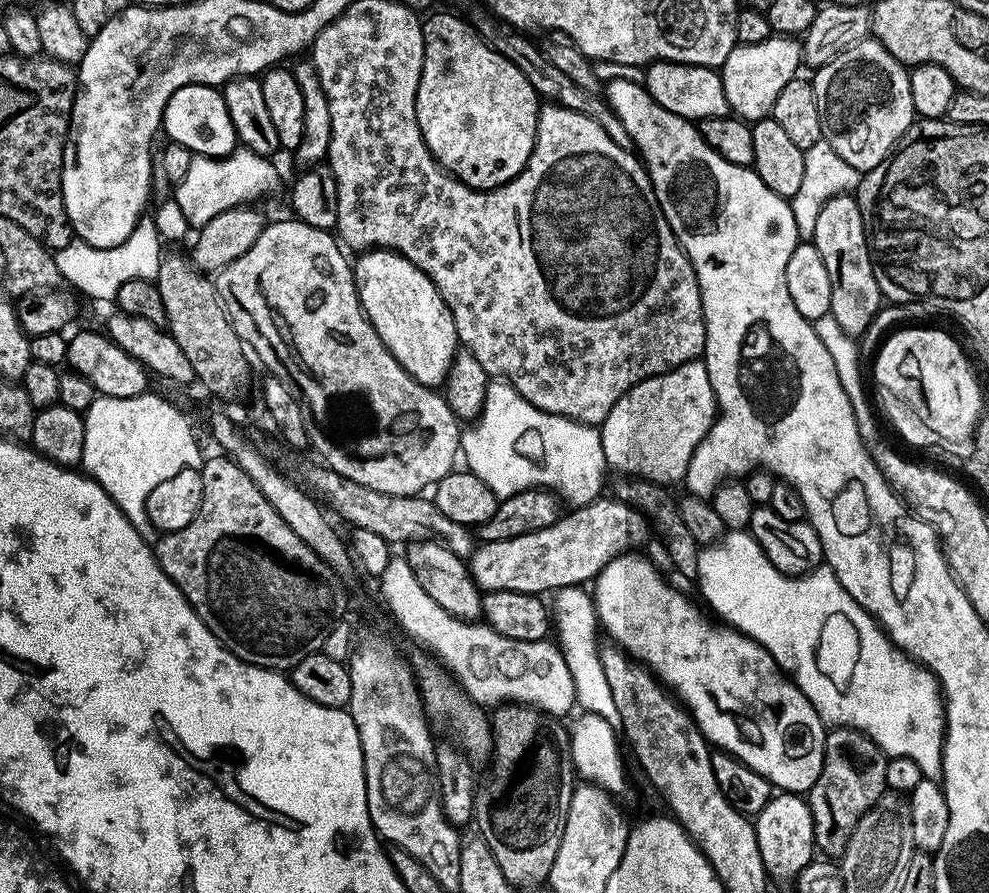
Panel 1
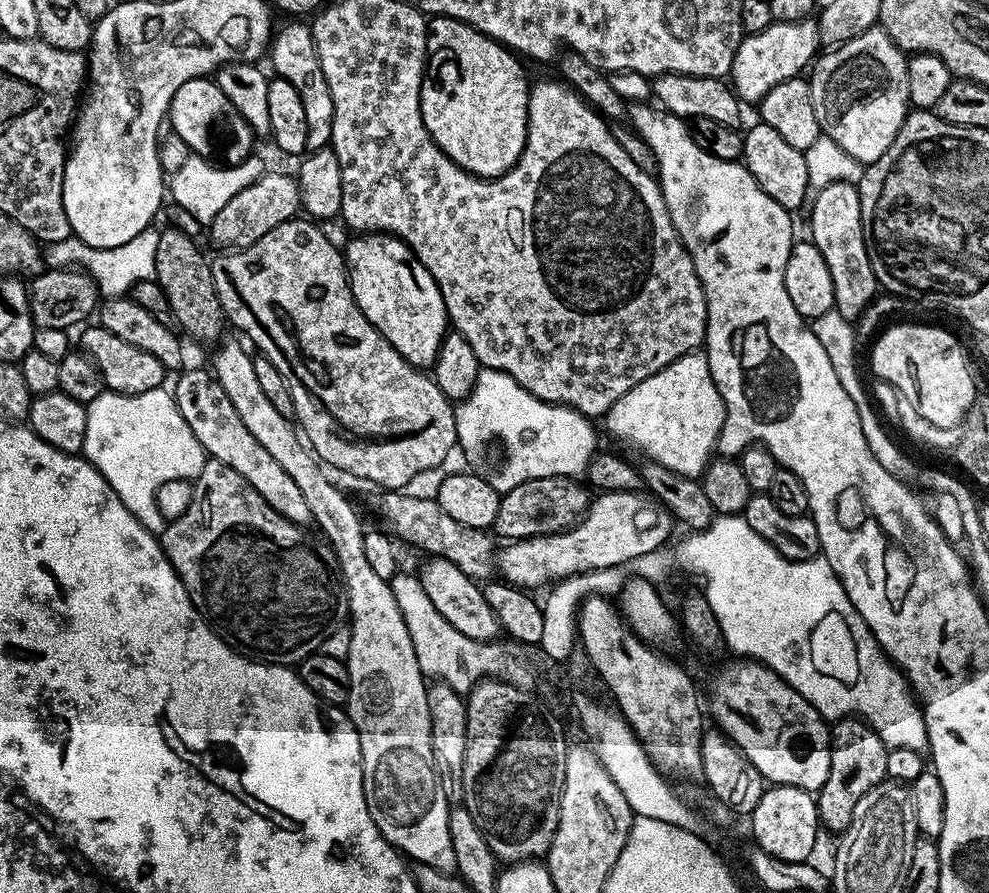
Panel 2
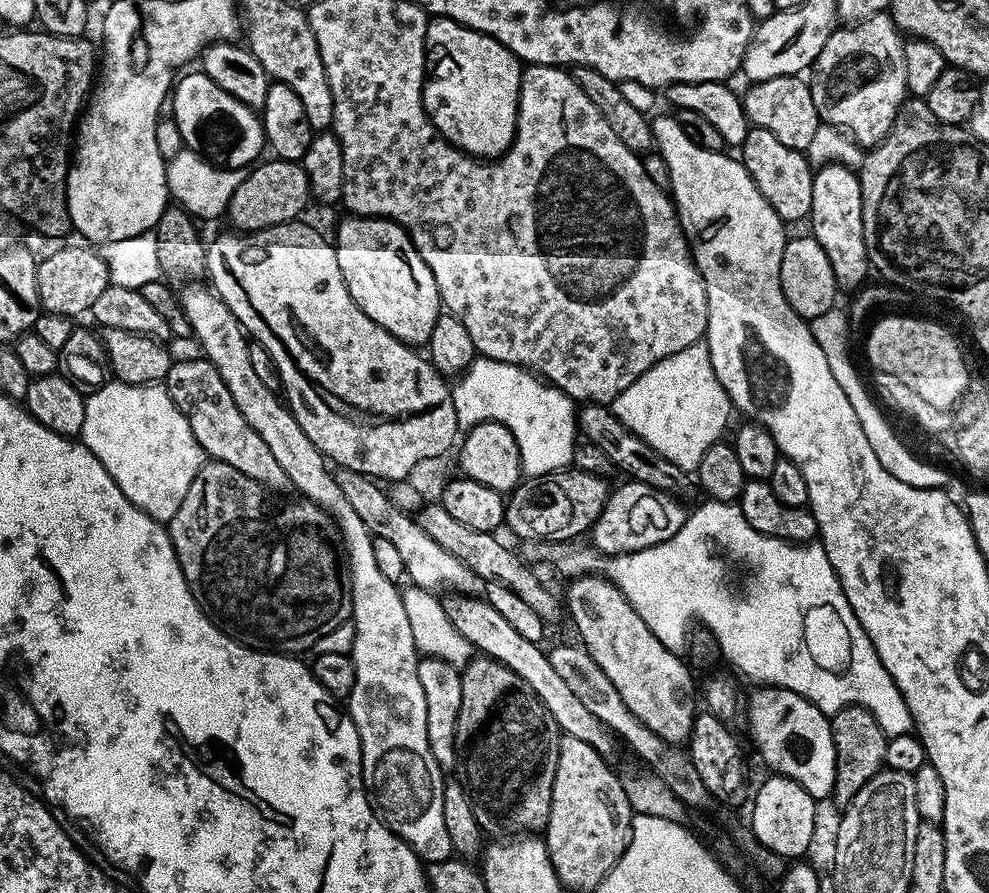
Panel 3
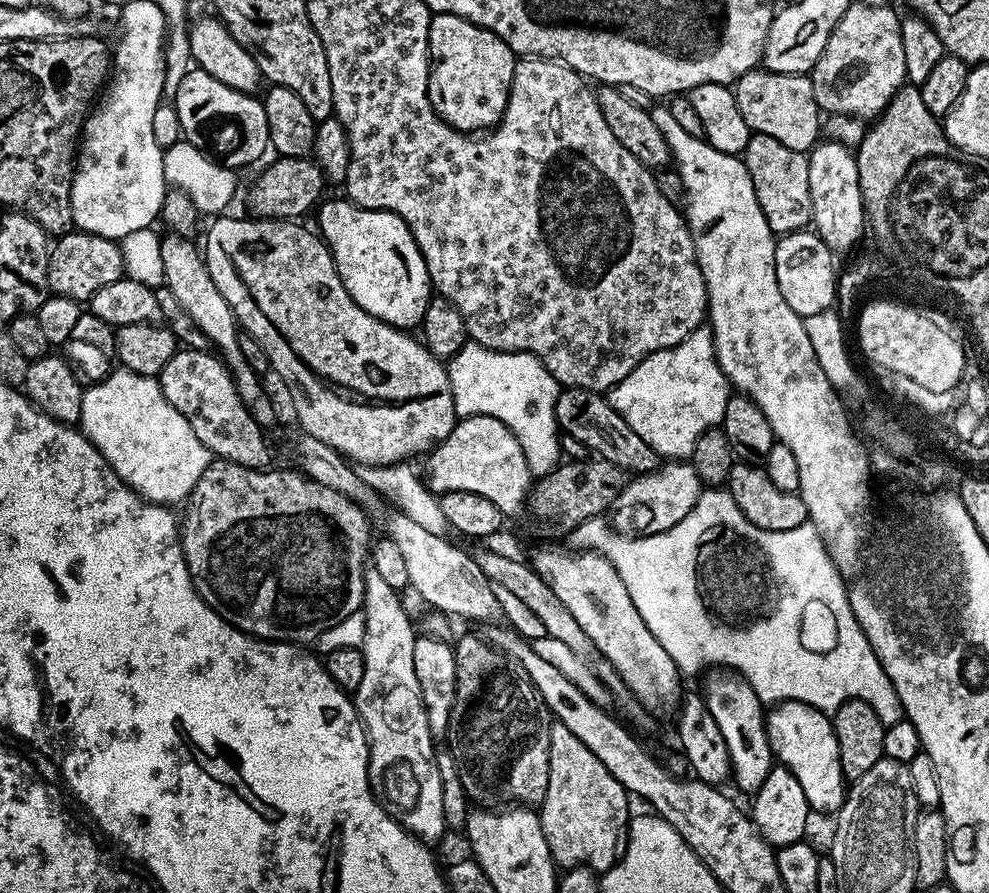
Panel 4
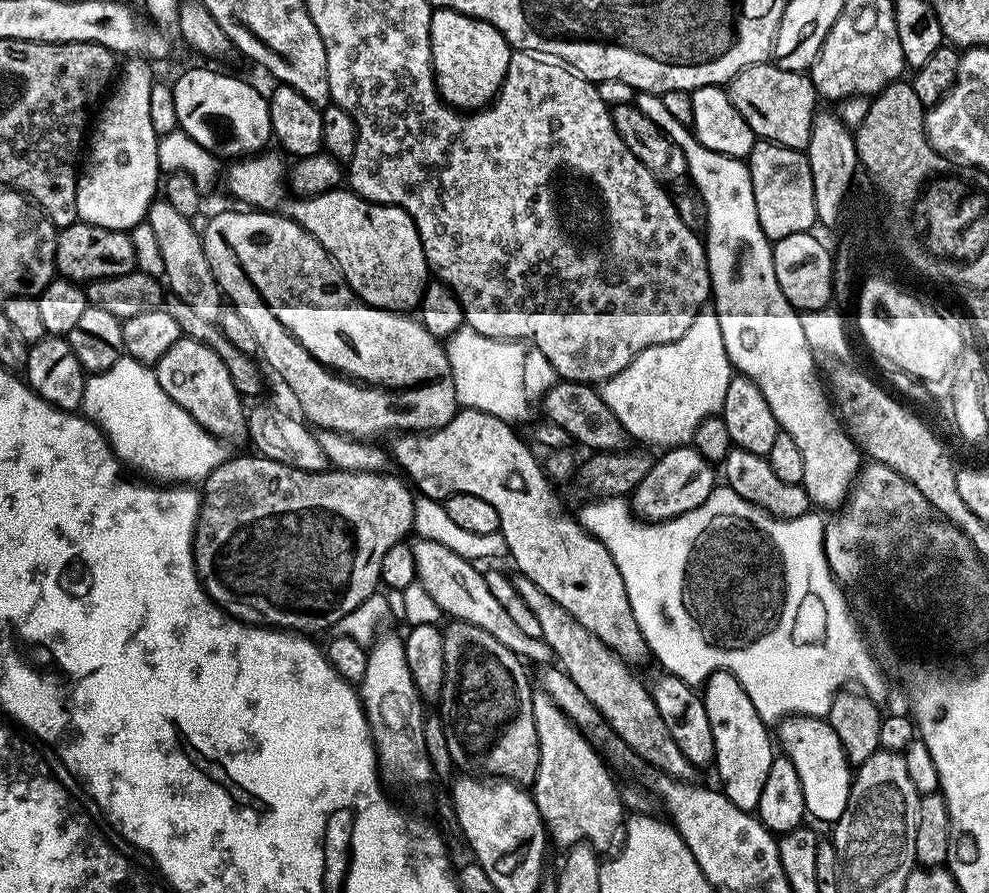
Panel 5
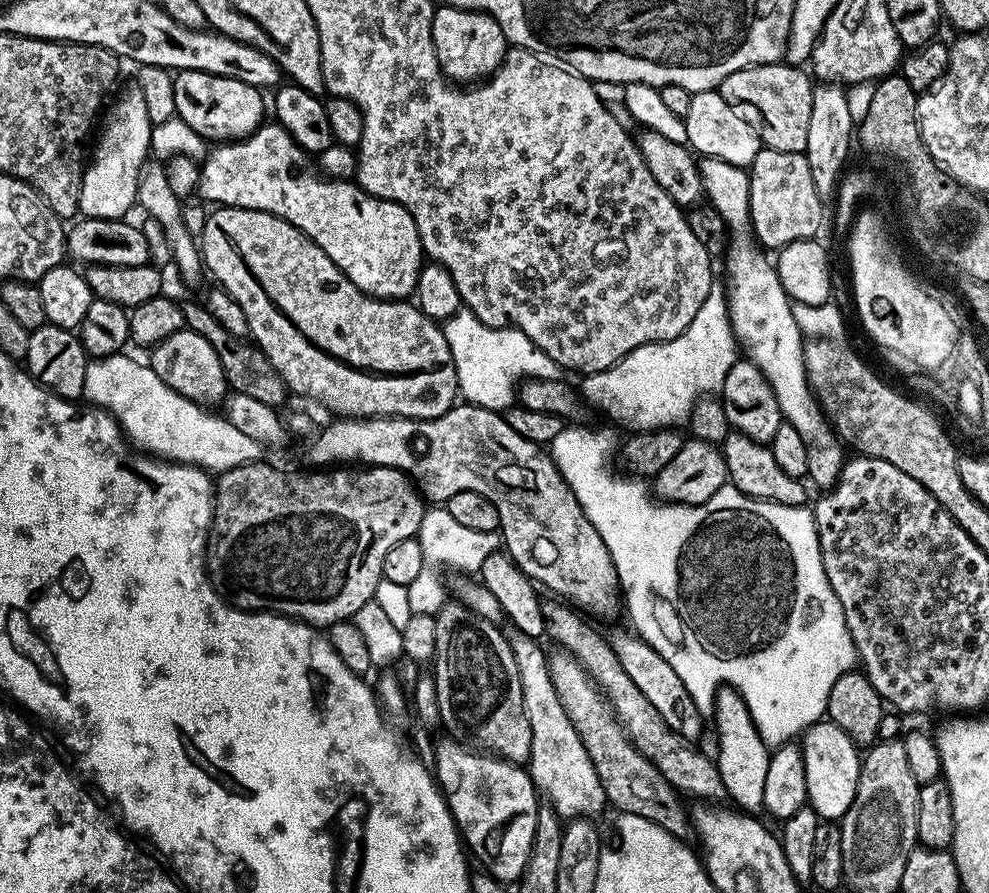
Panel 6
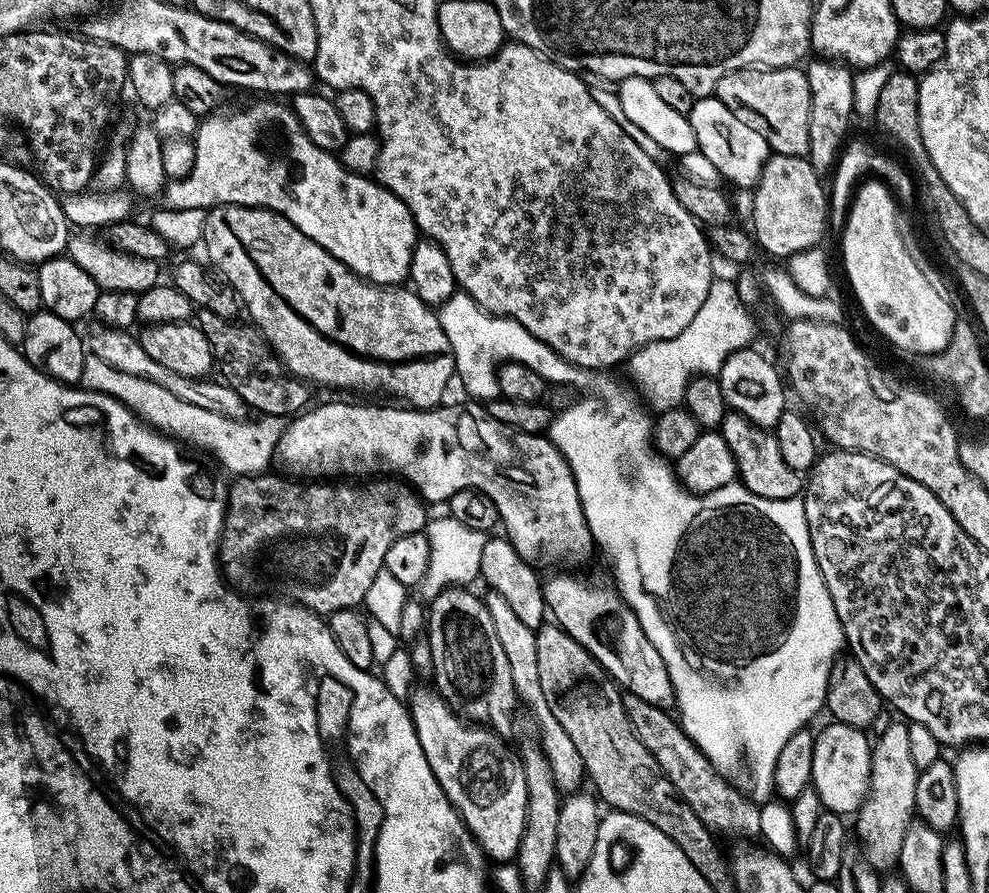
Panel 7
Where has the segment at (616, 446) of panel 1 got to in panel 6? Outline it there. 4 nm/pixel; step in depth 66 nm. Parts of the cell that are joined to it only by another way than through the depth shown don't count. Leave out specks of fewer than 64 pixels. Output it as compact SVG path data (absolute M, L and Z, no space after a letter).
M713 282L706 302L694 314L694 322L678 338L638 346L614 367L587 373L583 377L582 396L610 419L632 428L628 430L652 432L655 428L676 428L687 421L701 396L719 393L737 359L736 335L728 317L728 294L723 283Z

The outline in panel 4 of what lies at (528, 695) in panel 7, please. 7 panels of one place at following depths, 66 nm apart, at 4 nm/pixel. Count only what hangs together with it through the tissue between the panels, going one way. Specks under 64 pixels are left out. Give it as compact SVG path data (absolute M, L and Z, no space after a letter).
M553 723L550 730L550 782L546 782L546 798L538 806L540 829L546 838L553 861L561 869L585 867L603 874L628 849L629 793L624 787L566 730L566 726Z

